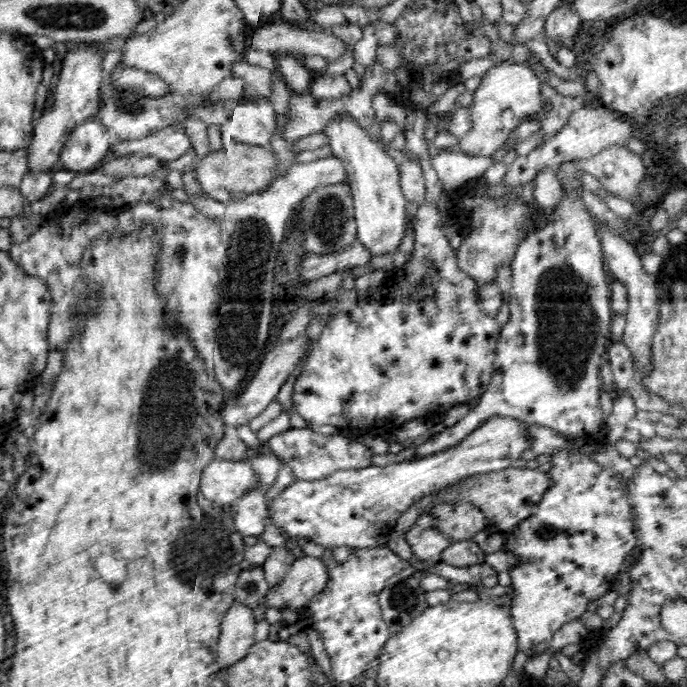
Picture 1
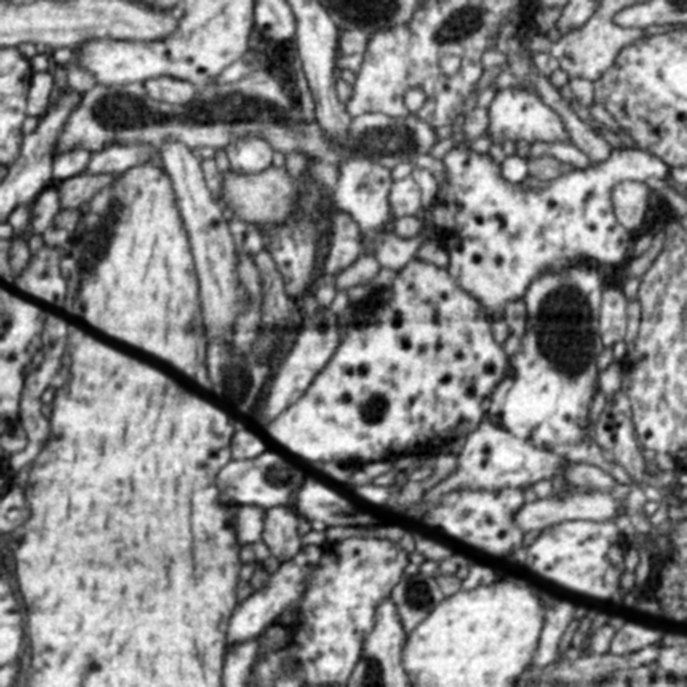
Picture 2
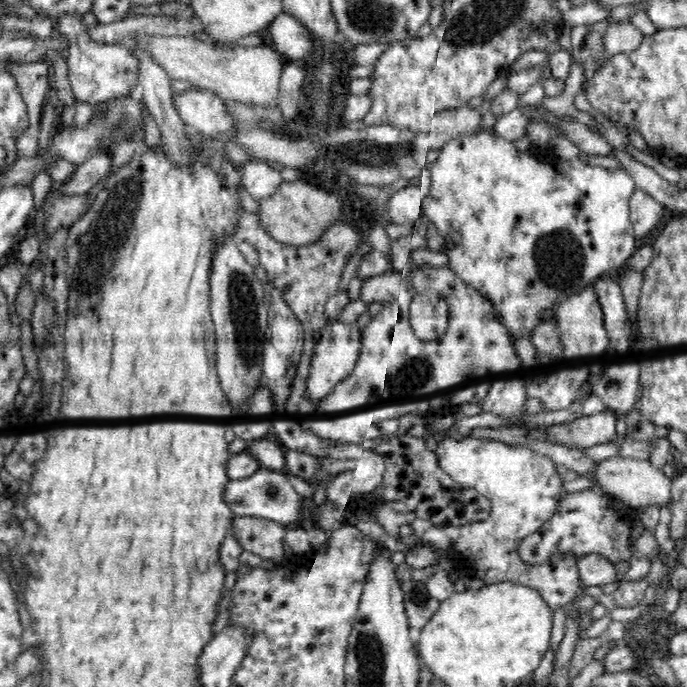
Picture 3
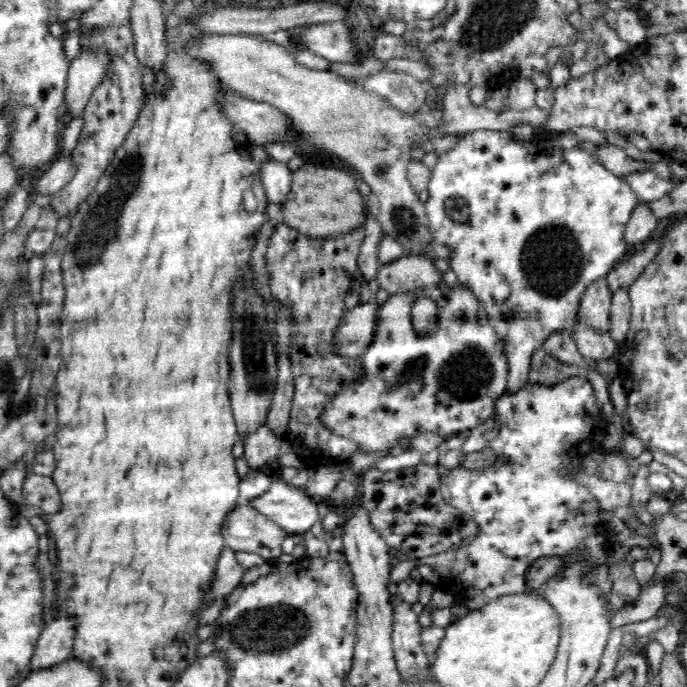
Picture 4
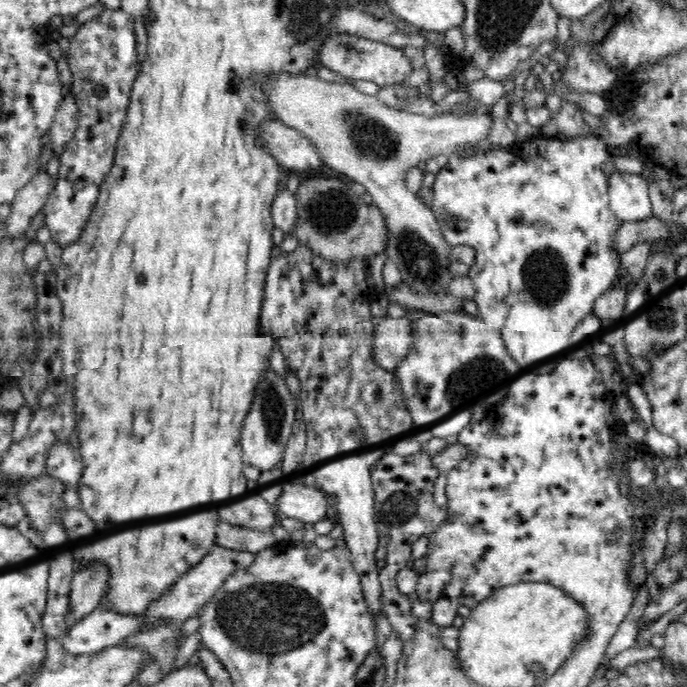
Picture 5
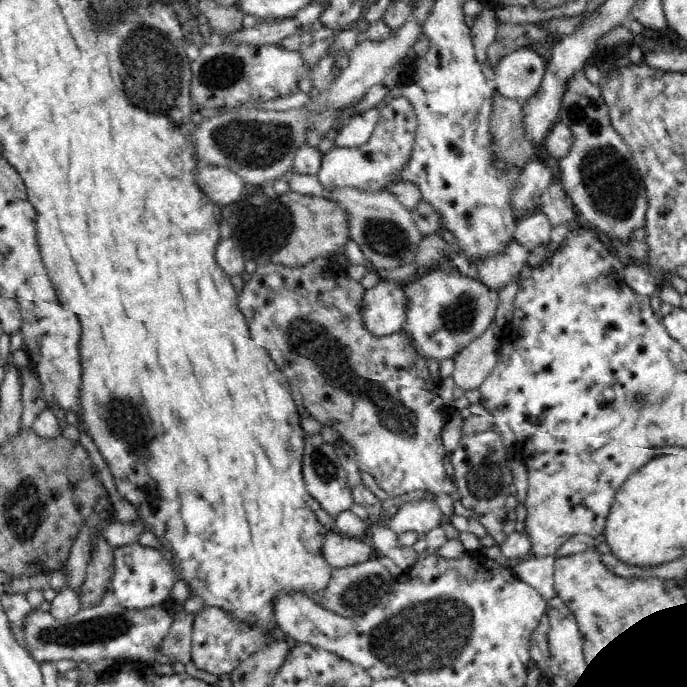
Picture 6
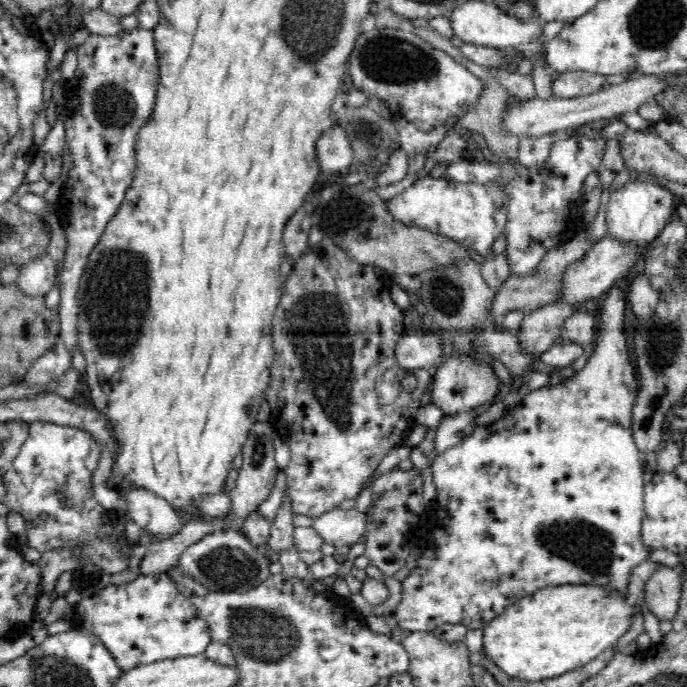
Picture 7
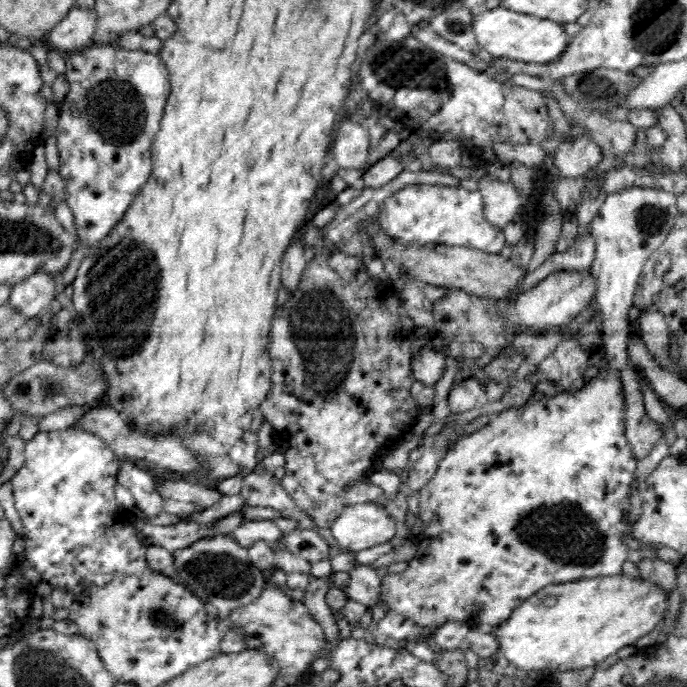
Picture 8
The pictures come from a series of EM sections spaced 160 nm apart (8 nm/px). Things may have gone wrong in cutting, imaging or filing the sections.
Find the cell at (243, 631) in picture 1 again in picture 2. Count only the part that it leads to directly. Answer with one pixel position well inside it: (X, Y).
(237, 664)

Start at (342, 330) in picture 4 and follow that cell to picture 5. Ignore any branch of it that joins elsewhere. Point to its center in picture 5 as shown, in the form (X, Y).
(394, 340)

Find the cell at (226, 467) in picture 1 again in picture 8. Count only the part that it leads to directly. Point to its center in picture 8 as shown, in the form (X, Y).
(362, 526)

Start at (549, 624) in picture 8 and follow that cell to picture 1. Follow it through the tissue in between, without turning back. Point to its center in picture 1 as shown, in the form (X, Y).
(450, 662)

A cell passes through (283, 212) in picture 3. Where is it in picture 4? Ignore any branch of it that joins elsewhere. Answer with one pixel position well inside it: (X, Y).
(325, 203)

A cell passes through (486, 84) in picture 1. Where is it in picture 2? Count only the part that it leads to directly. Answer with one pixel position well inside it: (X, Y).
(516, 114)

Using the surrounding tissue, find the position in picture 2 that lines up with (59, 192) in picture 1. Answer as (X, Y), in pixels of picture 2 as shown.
(55, 196)

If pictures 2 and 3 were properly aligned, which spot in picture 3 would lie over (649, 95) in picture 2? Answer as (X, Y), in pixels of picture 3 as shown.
(655, 91)

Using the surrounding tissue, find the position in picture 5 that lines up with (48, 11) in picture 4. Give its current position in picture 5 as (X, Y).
(42, 14)

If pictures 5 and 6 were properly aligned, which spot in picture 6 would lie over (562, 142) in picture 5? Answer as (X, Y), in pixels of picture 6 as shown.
(428, 50)

